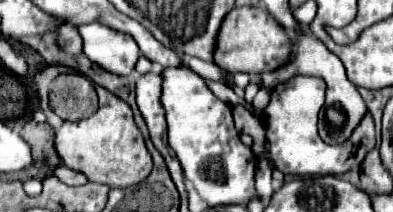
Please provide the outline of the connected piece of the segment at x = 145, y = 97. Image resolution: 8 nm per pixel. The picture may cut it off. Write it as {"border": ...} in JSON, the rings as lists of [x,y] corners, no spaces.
{"border":[[[161,70],[147,72],[147,74],[139,76],[139,80],[137,80],[137,106],[149,126],[151,140],[153,140],[155,148],[163,154],[163,158],[169,166],[171,178],[175,180],[175,184],[179,188],[183,188],[185,178],[183,178],[181,164],[179,164],[175,152],[171,150],[171,146],[167,144],[167,120],[165,120],[165,110],[161,106],[161,84],[163,84]]]}

